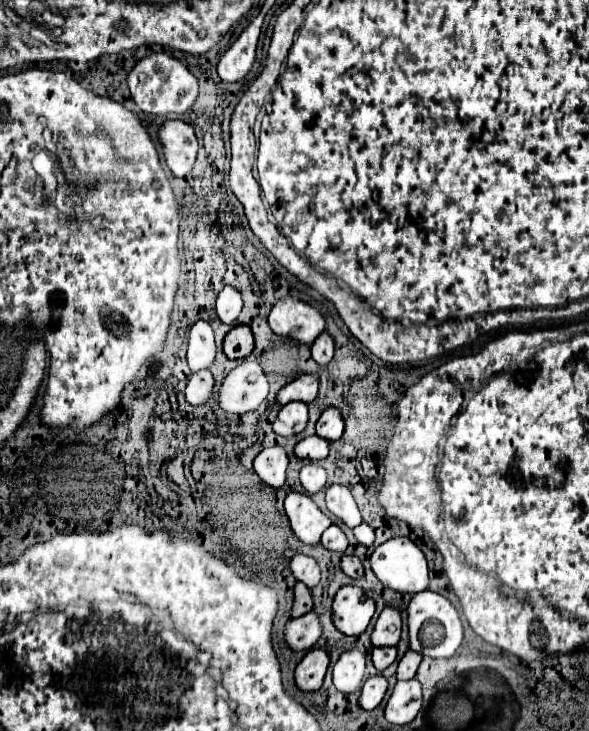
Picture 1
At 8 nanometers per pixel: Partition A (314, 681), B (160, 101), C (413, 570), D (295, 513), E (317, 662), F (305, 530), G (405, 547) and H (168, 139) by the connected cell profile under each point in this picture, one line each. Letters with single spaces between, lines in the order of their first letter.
A E
B
C G
D F
H

